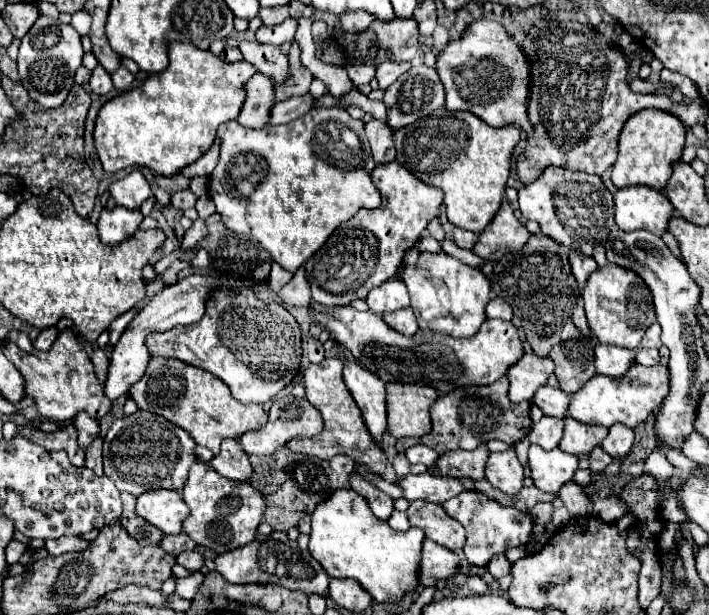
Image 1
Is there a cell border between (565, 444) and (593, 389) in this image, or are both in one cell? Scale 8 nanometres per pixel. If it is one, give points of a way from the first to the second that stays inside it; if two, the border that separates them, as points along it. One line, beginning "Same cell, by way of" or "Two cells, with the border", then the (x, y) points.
Two cells, with the border (567, 415), (571, 416), (572, 418), (575, 418), (575, 421), (584, 422), (584, 424), (587, 425), (607, 426), (609, 429)

